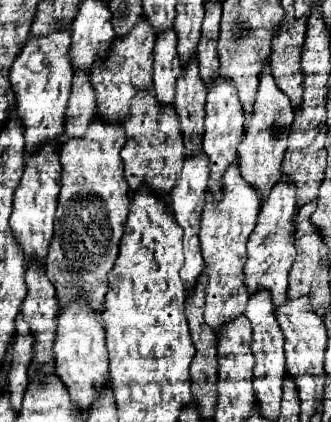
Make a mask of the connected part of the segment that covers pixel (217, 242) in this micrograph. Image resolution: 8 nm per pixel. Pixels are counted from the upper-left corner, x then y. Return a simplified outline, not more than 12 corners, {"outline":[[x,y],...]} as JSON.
{"outline":[[239,166],[207,204],[201,252],[205,322],[213,332],[243,316],[247,240],[261,200]]}

